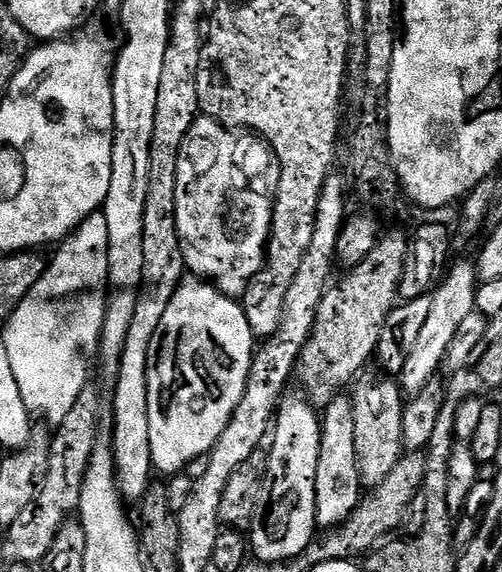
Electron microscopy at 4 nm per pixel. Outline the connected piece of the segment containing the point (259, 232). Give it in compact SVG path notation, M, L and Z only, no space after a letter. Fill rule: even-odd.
M198 116L187 131L183 147L179 151L179 171L175 187L175 211L181 250L185 268L194 277L214 285L221 293L234 299L244 298L247 287L255 275L265 268L265 251L269 247L269 232L273 222L273 199L281 168L268 143L248 132L237 132L212 121L207 116Z

